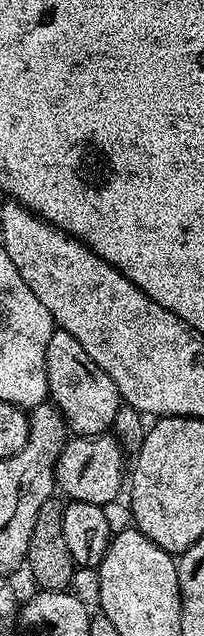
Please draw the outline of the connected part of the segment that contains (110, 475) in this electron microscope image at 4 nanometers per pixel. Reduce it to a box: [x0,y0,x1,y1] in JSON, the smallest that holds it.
[55,433,127,507]

